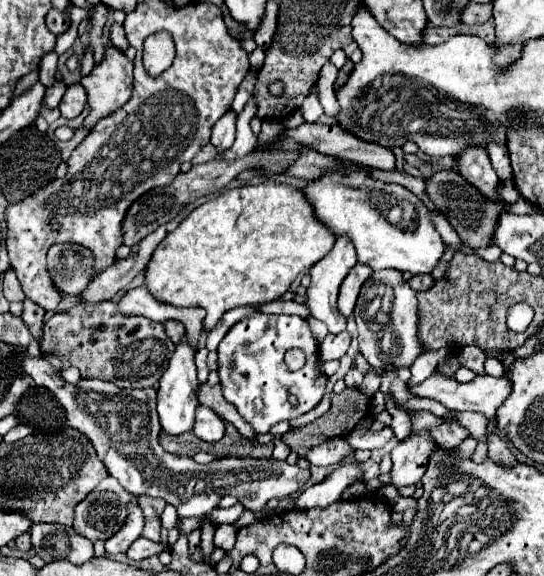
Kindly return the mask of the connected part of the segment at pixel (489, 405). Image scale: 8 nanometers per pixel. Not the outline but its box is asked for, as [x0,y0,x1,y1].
[409,374,511,418]

